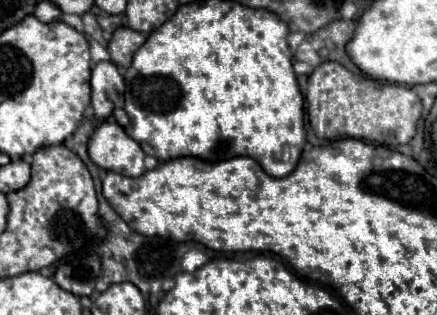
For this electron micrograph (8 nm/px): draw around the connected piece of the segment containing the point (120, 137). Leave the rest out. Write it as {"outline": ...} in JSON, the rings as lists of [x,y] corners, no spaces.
{"outline":[[[104,120],[96,126],[88,140],[88,154],[94,164],[104,170],[140,176],[146,172],[144,152],[136,140],[132,140],[124,128],[114,120]]]}

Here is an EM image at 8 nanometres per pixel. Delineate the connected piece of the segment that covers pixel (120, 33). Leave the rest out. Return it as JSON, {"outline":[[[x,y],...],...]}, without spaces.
{"outline":[[[118,28],[108,44],[108,52],[112,56],[112,62],[116,62],[116,66],[128,68],[132,62],[134,52],[146,42],[146,36],[142,32],[136,32],[132,28]]]}

